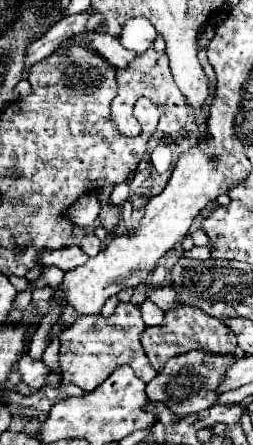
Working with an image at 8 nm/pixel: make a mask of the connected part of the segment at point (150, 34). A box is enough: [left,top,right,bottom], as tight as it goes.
[120,18,156,54]

